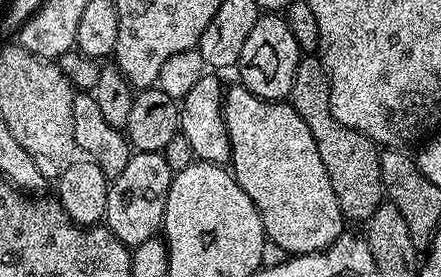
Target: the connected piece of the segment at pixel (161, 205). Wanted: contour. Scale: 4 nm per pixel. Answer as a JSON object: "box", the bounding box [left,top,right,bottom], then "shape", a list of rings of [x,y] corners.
{"box":[103,152,174,248],"shape":[[[136,152],[118,172],[118,176],[111,179],[108,184],[108,197],[106,199],[106,210],[103,221],[106,223],[108,231],[129,248],[142,244],[145,240],[157,237],[161,233],[164,224],[164,213],[166,212],[166,200],[170,196],[170,184],[174,171],[170,164],[166,164],[163,153],[160,152]]]}

